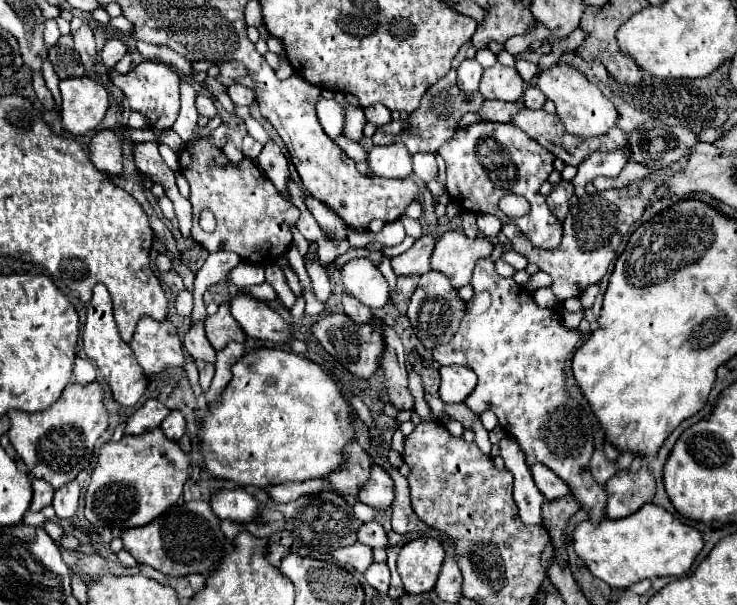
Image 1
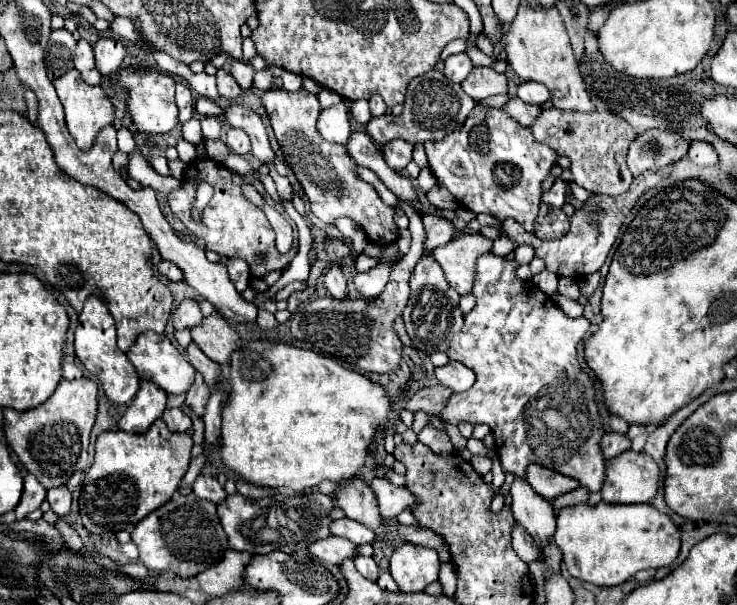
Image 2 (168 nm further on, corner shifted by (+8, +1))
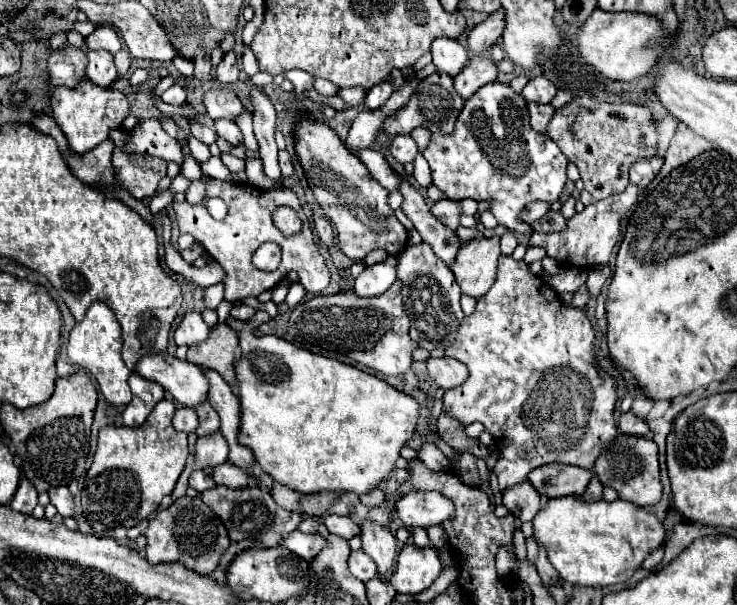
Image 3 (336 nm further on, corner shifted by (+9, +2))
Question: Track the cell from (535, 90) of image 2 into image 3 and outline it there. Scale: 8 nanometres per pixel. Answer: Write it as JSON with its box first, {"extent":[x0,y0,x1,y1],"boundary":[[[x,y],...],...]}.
{"extent":[522,75,556,103],"boundary":[[[544,75],[532,77],[522,91],[522,97],[534,103],[550,103],[554,95],[556,95],[556,87]]]}

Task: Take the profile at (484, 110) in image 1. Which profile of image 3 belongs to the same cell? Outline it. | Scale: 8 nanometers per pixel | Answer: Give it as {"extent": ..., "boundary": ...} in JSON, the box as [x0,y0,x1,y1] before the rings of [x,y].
{"extent":[528,103,554,133],"boundary":[[[528,103],[528,113],[530,113],[530,125],[538,133],[544,133],[550,117],[554,115],[552,105],[538,105],[538,103]]]}

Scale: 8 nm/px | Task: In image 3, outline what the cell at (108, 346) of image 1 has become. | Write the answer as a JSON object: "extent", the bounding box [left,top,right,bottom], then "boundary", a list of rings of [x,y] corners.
{"extent":[66,301,132,405],"boundary":[[[94,301],[88,307],[84,319],[78,321],[70,331],[66,353],[74,365],[90,371],[96,377],[104,399],[112,405],[128,405],[132,399],[132,393],[128,387],[128,377],[132,371],[124,365],[120,357],[120,349],[122,349],[122,335],[120,335],[120,323],[116,321],[116,315],[108,309],[106,303]]]}

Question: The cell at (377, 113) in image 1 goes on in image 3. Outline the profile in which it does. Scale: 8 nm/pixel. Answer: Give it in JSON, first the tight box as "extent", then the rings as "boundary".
{"extent":[364,83,394,111],"boundary":[[[390,83],[374,85],[374,87],[368,91],[368,95],[366,95],[366,103],[364,103],[364,105],[366,105],[370,111],[374,111],[374,109],[382,107],[382,105],[390,99],[392,93],[394,93],[394,91],[392,91],[392,85],[390,85]]]}

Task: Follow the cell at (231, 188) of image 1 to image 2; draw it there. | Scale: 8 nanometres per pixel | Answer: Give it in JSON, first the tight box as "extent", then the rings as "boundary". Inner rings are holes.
{"extent":[167,158,297,280],"boundary":[[[197,158],[189,164],[187,172],[185,172],[185,182],[177,192],[171,192],[167,202],[173,210],[173,214],[187,226],[187,230],[205,240],[205,248],[213,250],[225,258],[243,258],[249,268],[251,268],[251,278],[259,280],[265,274],[273,272],[273,270],[285,270],[289,266],[289,262],[293,260],[293,256],[297,254],[297,240],[291,248],[289,254],[279,254],[275,248],[275,232],[267,220],[267,216],[263,214],[261,208],[257,208],[253,202],[249,202],[243,192],[241,192],[241,184],[245,184],[247,178],[233,174],[231,170],[227,170],[223,164],[211,160],[211,158]],[[207,180],[213,188],[215,194],[211,198],[211,202],[207,204],[207,208],[201,214],[201,222],[195,222],[191,216],[191,206],[193,206],[193,196],[197,192],[199,182]],[[263,254],[265,260],[257,260],[257,256]]]}

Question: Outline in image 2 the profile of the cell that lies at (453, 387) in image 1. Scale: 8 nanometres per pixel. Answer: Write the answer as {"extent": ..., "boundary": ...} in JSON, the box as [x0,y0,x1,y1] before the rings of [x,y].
{"extent":[435,362,475,392],"boundary":[[[449,362],[445,366],[435,368],[435,376],[443,386],[451,388],[453,392],[465,392],[475,382],[475,372],[461,362]]]}

